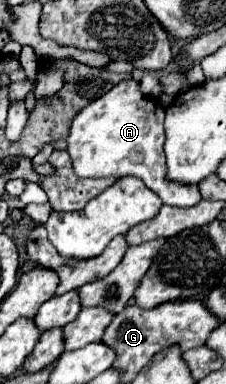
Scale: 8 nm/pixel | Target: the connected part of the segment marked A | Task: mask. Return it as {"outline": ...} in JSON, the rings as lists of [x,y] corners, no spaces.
{"outline":[[[124,79],[122,83],[114,85],[108,93],[86,105],[70,123],[70,131],[66,135],[66,151],[72,157],[72,167],[78,177],[124,177],[132,175],[142,179],[154,193],[162,197],[166,205],[174,207],[190,207],[200,201],[198,187],[182,187],[182,183],[170,183],[166,179],[166,157],[162,155],[164,143],[164,107],[156,103],[156,99],[142,95],[138,81]]]}

